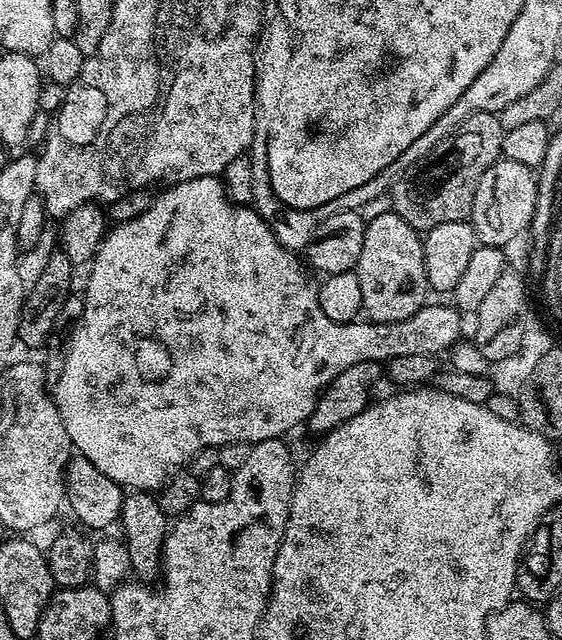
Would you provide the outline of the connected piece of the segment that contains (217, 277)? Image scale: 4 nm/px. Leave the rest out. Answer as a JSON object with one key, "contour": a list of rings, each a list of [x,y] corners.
{"contour":[[[200,176],[199,178],[189,178],[183,182],[175,182],[167,185],[166,190],[160,193],[154,199],[154,205],[148,208],[148,212],[144,212],[140,216],[136,216],[127,222],[117,223],[113,228],[107,229],[102,242],[98,245],[98,250],[94,254],[93,262],[89,263],[90,279],[86,282],[86,290],[84,289],[84,312],[82,317],[78,319],[78,325],[74,327],[68,338],[66,348],[66,363],[62,369],[62,374],[53,383],[52,397],[56,408],[60,412],[60,420],[64,420],[64,428],[70,437],[70,445],[81,457],[92,460],[92,464],[96,464],[96,468],[100,468],[100,472],[104,472],[104,476],[108,476],[117,486],[129,488],[134,492],[154,492],[158,487],[174,473],[175,470],[185,467],[192,456],[196,456],[196,452],[200,452],[200,448],[208,448],[209,446],[220,447],[224,444],[232,444],[233,442],[263,442],[264,440],[272,440],[273,438],[282,438],[286,436],[293,426],[298,426],[307,421],[310,413],[313,412],[314,406],[318,403],[319,397],[328,384],[332,384],[332,380],[336,380],[336,376],[340,376],[340,372],[344,372],[344,368],[352,368],[352,364],[360,364],[361,362],[380,362],[388,364],[396,356],[412,356],[415,352],[420,356],[442,356],[449,351],[455,342],[463,337],[462,334],[462,318],[453,305],[433,306],[427,304],[415,312],[413,318],[408,320],[400,320],[399,322],[371,322],[369,320],[355,320],[352,322],[333,322],[328,320],[328,316],[324,316],[324,308],[320,308],[320,300],[318,299],[318,286],[310,283],[308,275],[302,271],[303,263],[300,261],[299,255],[295,251],[286,249],[278,240],[275,231],[272,229],[271,223],[253,205],[239,204],[230,198],[226,192],[225,185],[218,176]]]}

